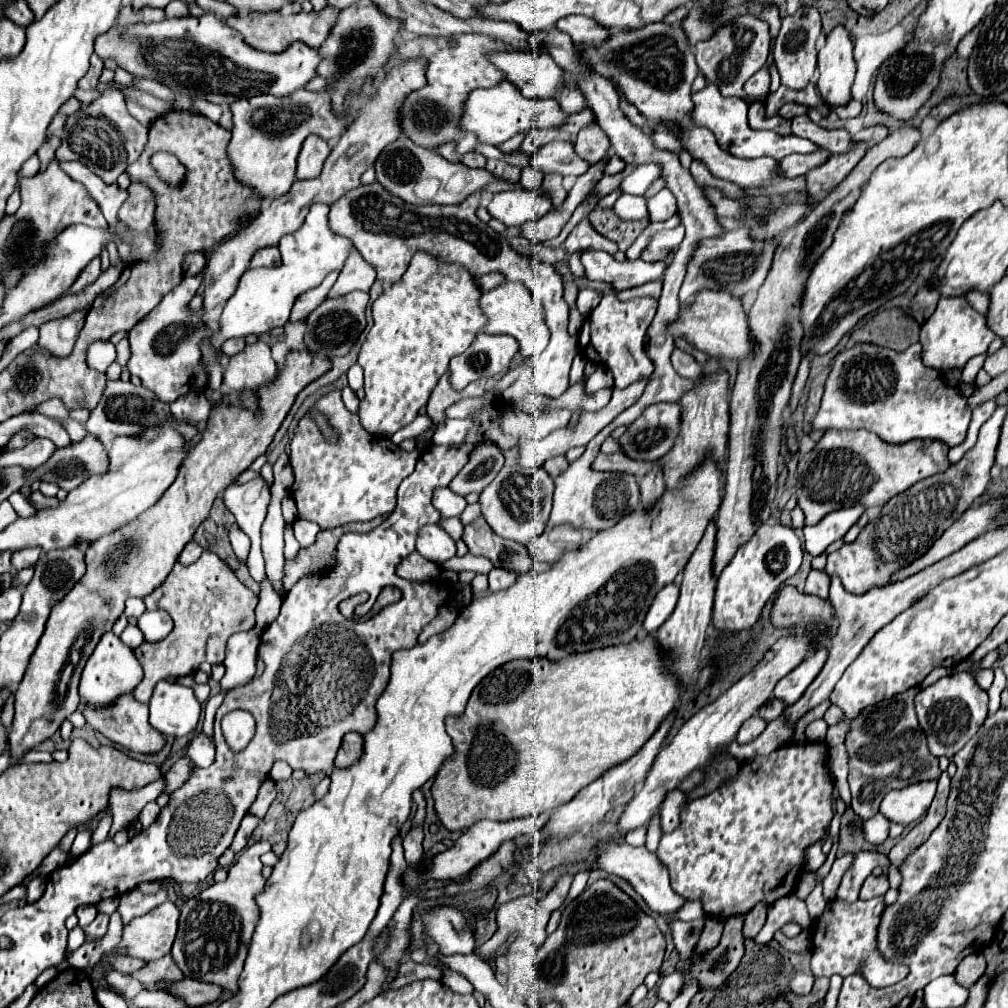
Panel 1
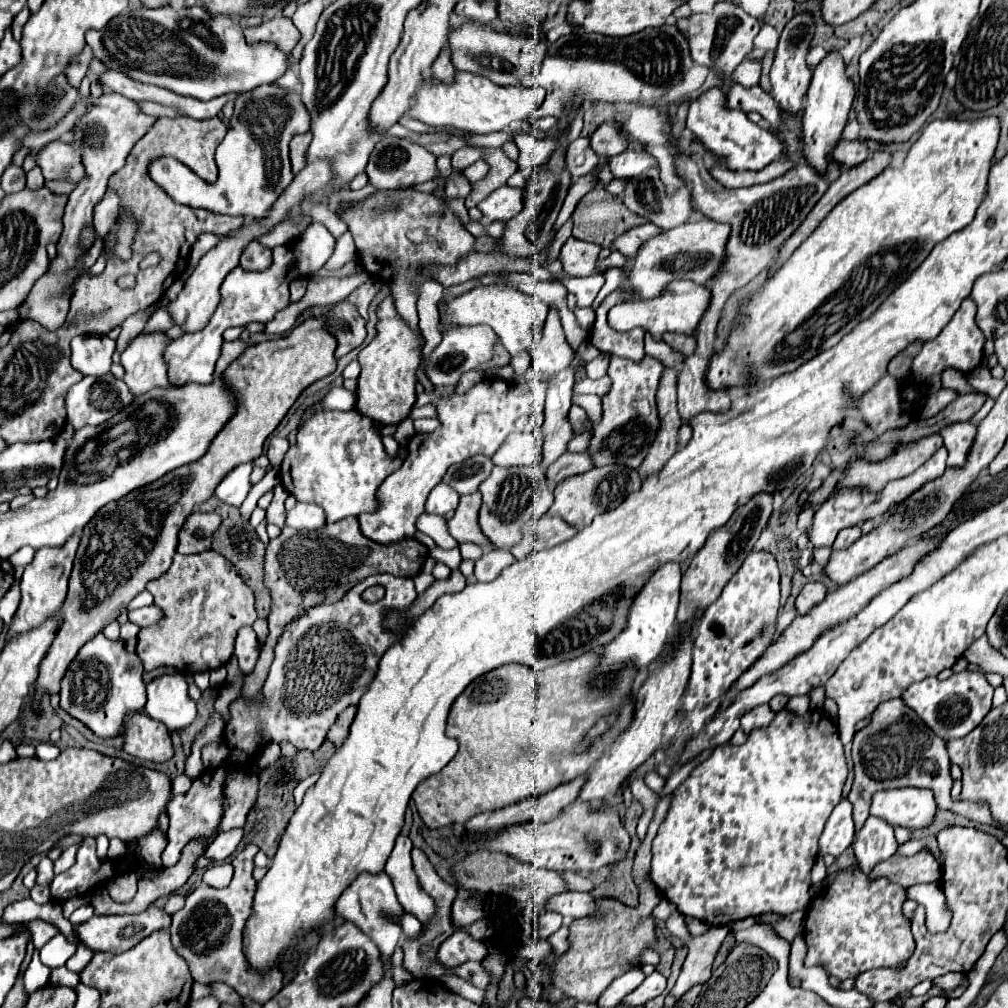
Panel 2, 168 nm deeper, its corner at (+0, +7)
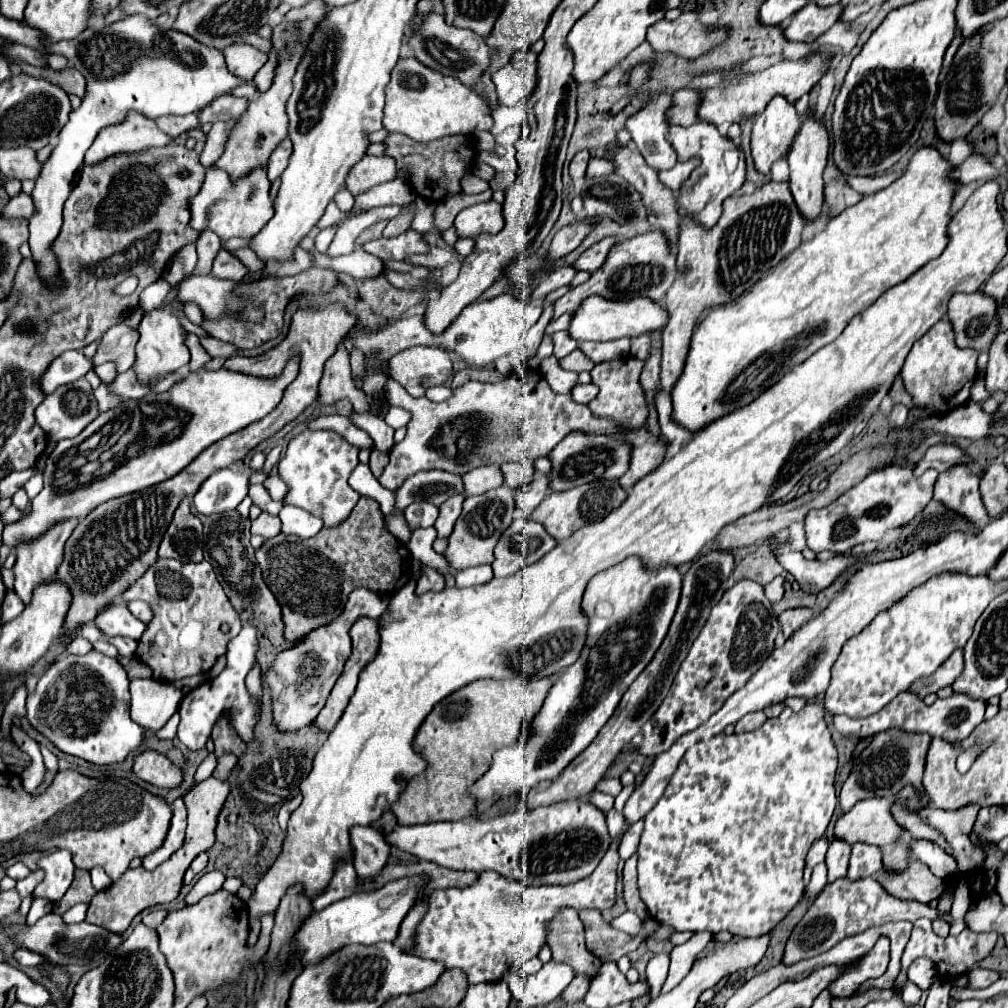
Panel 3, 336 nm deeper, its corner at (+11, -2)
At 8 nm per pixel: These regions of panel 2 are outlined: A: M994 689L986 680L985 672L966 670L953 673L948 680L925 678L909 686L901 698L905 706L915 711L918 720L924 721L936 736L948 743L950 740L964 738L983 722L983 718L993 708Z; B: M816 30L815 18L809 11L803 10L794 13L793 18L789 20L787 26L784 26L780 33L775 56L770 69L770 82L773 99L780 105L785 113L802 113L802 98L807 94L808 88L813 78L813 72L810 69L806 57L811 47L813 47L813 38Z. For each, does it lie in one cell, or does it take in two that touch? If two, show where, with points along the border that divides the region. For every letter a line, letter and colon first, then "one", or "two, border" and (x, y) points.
A: one
B: one

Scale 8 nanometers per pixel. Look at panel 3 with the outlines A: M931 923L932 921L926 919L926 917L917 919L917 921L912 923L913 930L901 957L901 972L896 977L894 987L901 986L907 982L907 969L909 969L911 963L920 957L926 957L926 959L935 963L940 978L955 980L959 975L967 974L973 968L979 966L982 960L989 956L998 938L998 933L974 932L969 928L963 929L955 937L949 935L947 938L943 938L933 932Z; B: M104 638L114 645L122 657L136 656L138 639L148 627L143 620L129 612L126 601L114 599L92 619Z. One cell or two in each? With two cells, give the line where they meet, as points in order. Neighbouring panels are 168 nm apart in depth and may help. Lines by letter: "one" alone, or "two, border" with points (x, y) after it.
A: one
B: two, border (107, 638), (120, 635), (137, 640)

